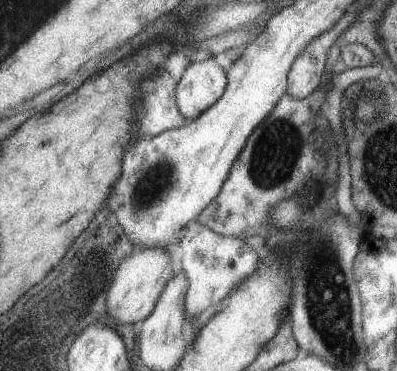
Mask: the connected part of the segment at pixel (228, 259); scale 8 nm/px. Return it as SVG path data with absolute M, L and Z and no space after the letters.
M196 218L186 223L178 247L182 252L180 267L189 283L183 305L184 319L188 322L207 314L209 307L216 305L237 283L255 270L261 256L261 252L252 250L243 240L217 234L200 225Z

